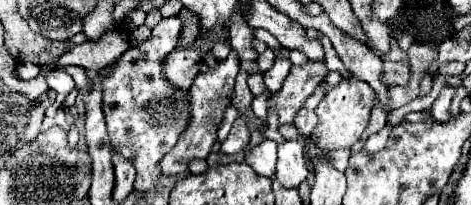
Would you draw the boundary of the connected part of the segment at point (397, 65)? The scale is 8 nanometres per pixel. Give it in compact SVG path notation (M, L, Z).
M384 61L382 81L386 81L386 85L406 85L408 77L410 71L404 61Z

